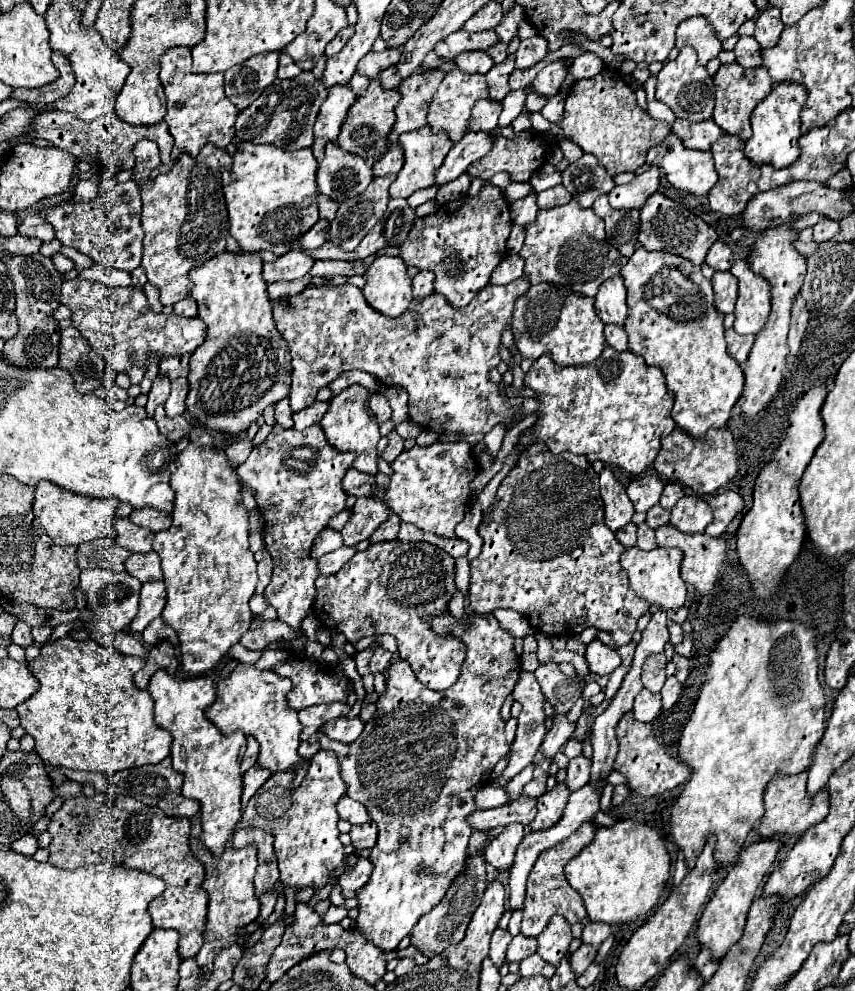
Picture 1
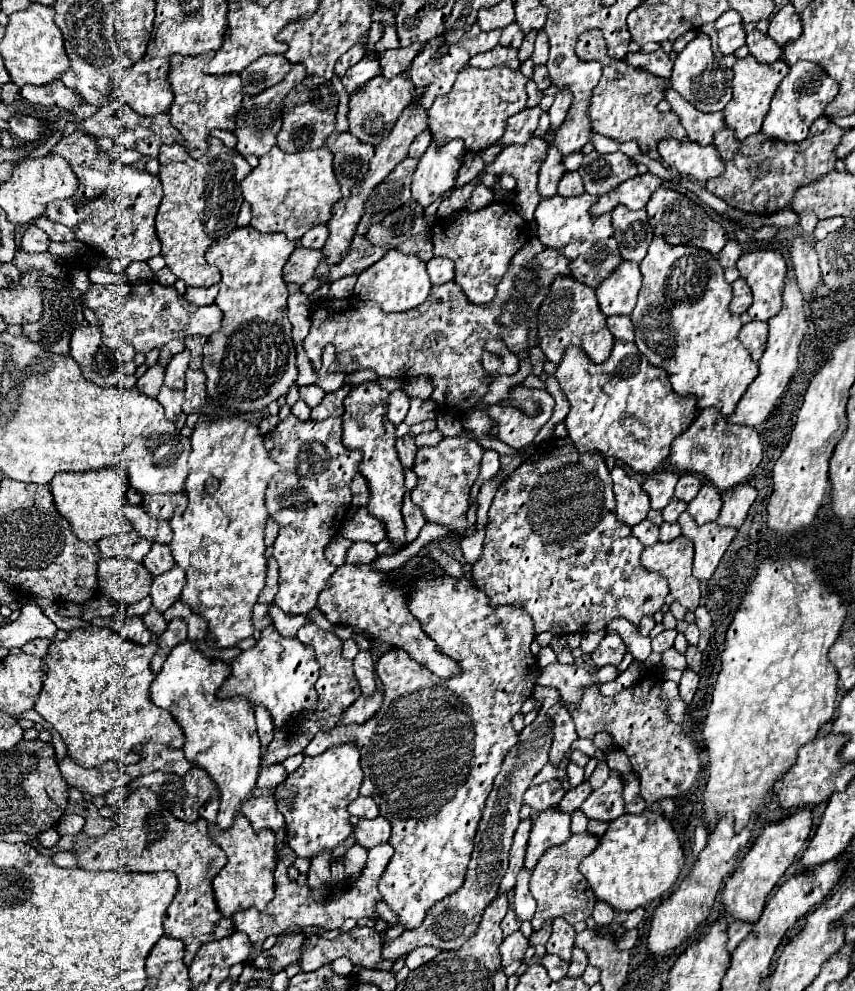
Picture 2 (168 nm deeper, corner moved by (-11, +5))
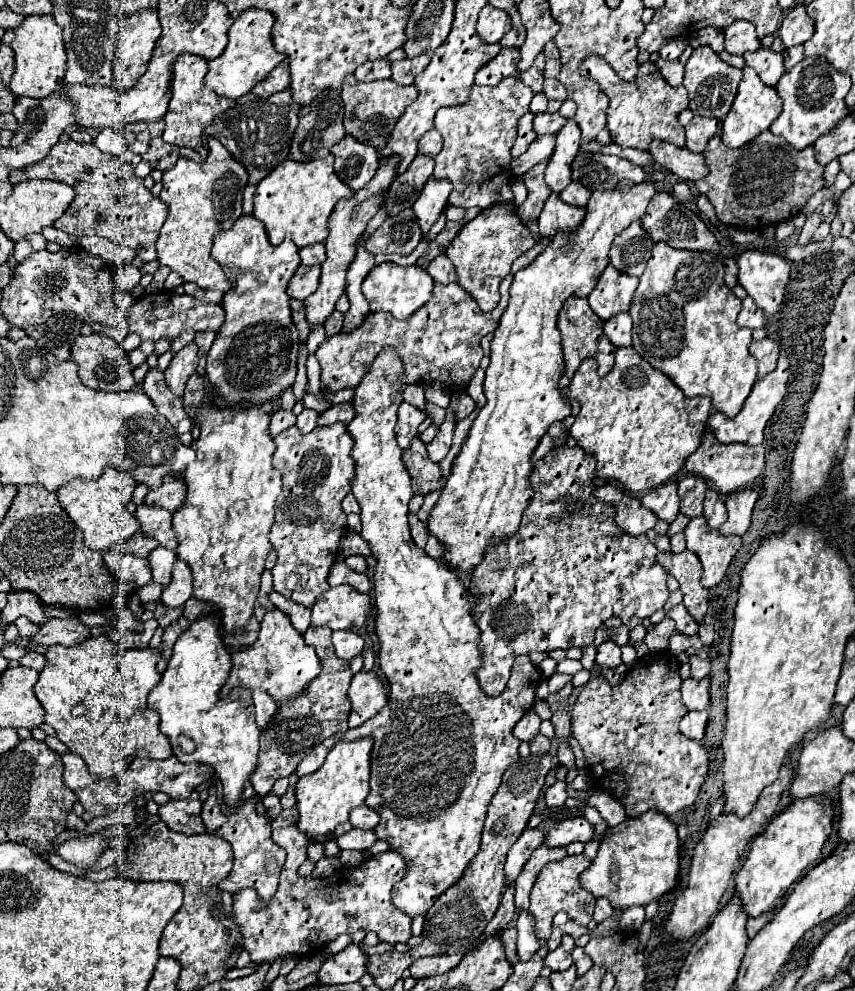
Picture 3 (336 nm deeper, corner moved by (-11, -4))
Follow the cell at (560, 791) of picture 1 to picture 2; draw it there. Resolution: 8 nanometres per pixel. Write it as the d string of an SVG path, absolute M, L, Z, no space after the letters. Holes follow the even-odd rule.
M554 809L542 811L530 831L524 869L532 871L536 867L536 861L540 859L540 855L546 849L566 843L570 839L570 835L572 835L570 833L570 815L562 815L560 811L554 811Z

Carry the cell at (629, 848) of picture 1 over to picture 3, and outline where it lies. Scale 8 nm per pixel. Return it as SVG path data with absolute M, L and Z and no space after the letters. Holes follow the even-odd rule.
M648 810L646 814L628 818L604 832L594 862L580 874L580 884L596 898L606 896L616 910L646 906L676 886L678 860L680 844L676 826L664 814Z

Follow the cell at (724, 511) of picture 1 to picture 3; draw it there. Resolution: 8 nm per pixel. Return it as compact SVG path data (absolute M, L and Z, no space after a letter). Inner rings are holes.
M738 490L738 492L730 494L726 500L728 520L720 526L720 534L742 536L750 526L750 516L752 516L756 498L758 498L758 494L754 490Z

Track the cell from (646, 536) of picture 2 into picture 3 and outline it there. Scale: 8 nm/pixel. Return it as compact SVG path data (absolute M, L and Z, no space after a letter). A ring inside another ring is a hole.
M648 532L648 538L650 538L650 542L660 550L660 552L670 552L670 538L664 534L664 536L660 536L660 534L656 534L656 532Z

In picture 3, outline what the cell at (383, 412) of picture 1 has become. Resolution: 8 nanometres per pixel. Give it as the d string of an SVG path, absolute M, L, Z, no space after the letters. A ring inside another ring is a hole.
M402 402L400 408L398 408L398 422L396 422L396 440L398 440L398 446L402 450L406 450L410 446L410 440L416 436L416 430L418 426L426 420L426 414L420 412L418 408Z

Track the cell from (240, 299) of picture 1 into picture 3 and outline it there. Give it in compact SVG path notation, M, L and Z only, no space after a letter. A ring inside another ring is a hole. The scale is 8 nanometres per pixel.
M240 216L230 230L216 234L212 258L226 272L232 288L222 298L226 320L206 356L210 384L218 396L230 404L260 406L264 402L274 402L296 378L300 340L292 324L286 284L300 266L298 248L290 240L272 246L262 222L254 216Z

